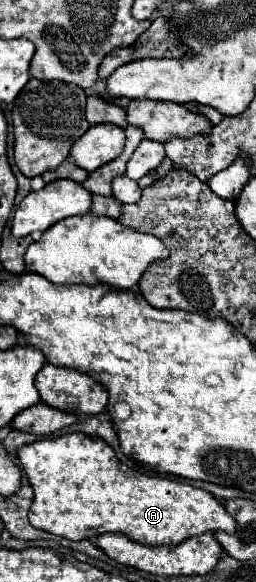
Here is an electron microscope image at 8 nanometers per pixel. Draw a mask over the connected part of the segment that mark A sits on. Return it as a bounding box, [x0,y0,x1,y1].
[17,432,237,546]

